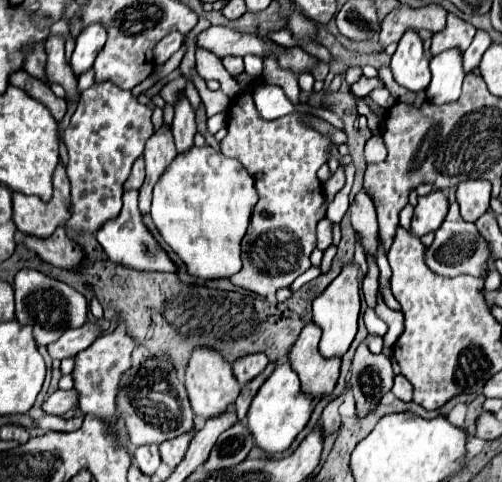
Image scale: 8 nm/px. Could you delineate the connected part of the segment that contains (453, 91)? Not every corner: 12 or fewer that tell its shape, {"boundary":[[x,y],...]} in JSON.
{"boundary":[[451,49],[431,59],[427,99],[453,103],[461,95],[463,61]]}

